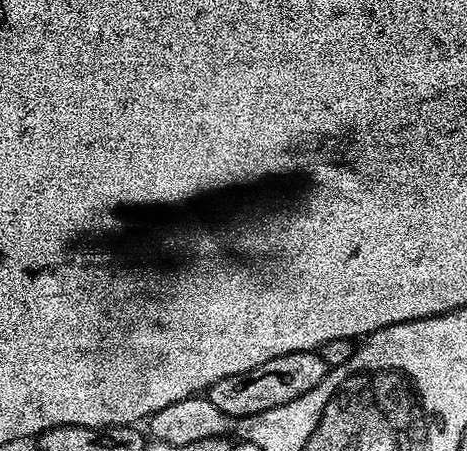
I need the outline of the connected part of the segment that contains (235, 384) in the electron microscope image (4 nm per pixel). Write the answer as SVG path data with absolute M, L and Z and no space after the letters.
M297 351L289 355L281 355L269 359L269 363L261 363L253 371L245 371L241 375L225 375L217 379L217 383L208 385L205 395L217 411L231 418L257 415L261 411L269 411L271 407L281 407L281 403L293 403L301 395L313 391L321 379L325 379L329 366L321 359L318 351L306 353Z

